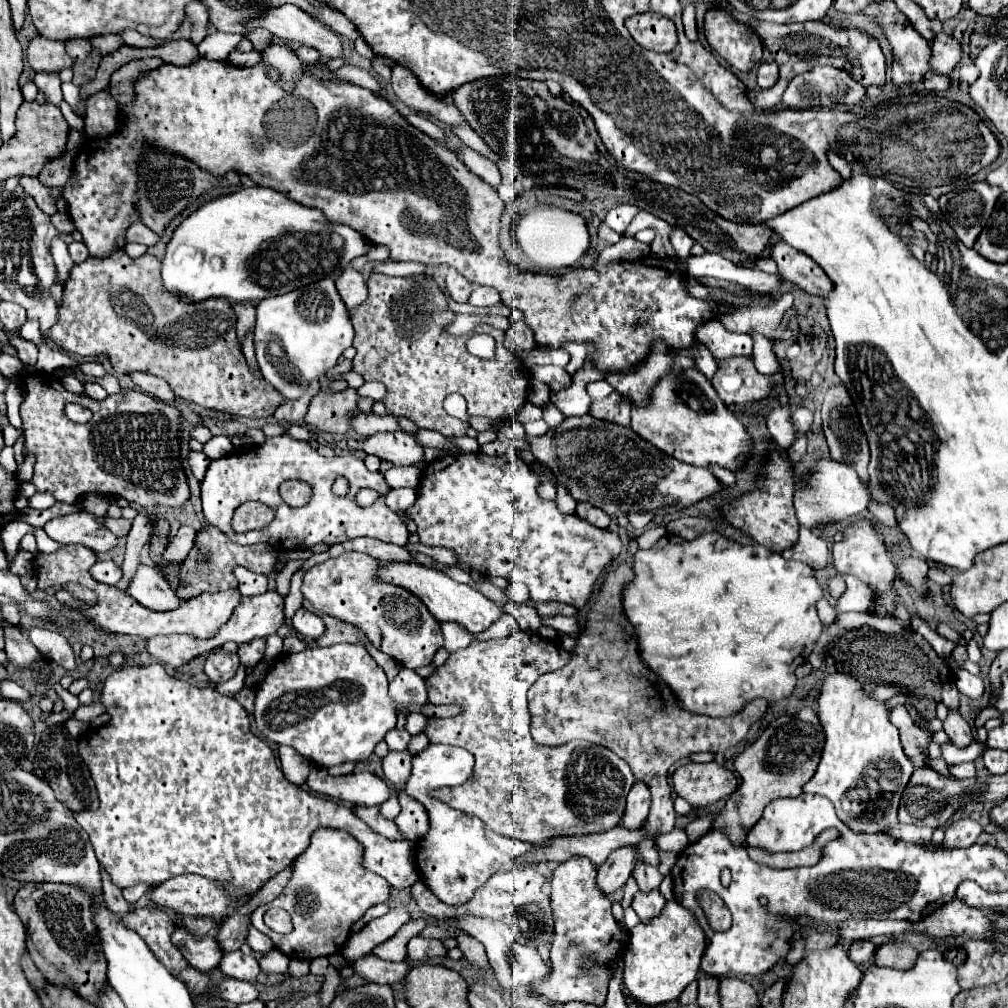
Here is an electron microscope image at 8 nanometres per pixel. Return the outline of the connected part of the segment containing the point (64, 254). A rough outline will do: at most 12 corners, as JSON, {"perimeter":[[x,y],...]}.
{"perimeter":[[54,238],[52,256],[58,278],[66,280],[74,262],[60,238]]}

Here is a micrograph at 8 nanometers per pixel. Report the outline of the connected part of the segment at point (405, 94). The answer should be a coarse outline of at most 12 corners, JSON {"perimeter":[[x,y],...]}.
{"perimeter":[[404,66],[392,68],[402,102],[446,126],[466,122],[454,104],[438,102]]}

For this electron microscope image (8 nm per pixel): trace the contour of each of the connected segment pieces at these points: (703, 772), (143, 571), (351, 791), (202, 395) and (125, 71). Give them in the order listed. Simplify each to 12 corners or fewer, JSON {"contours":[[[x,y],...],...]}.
{"contours":[[[716,762],[682,764],[676,794],[694,808],[738,788],[738,776]],[[140,566],[128,594],[154,612],[180,606],[162,572]],[[324,768],[308,776],[312,792],[376,806],[390,788],[372,772],[332,776]],[[160,260],[76,264],[48,342],[266,418],[226,298],[166,292]],[[162,58],[132,60],[110,78],[118,104],[134,100],[134,80],[162,66]]]}

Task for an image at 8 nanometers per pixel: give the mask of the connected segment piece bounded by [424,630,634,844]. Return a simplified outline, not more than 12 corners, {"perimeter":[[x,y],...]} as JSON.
{"perimeter":[[472,640],[426,678],[432,744],[474,784],[430,796],[528,844],[620,824],[634,784],[606,746],[542,746],[528,688],[570,652]]}

